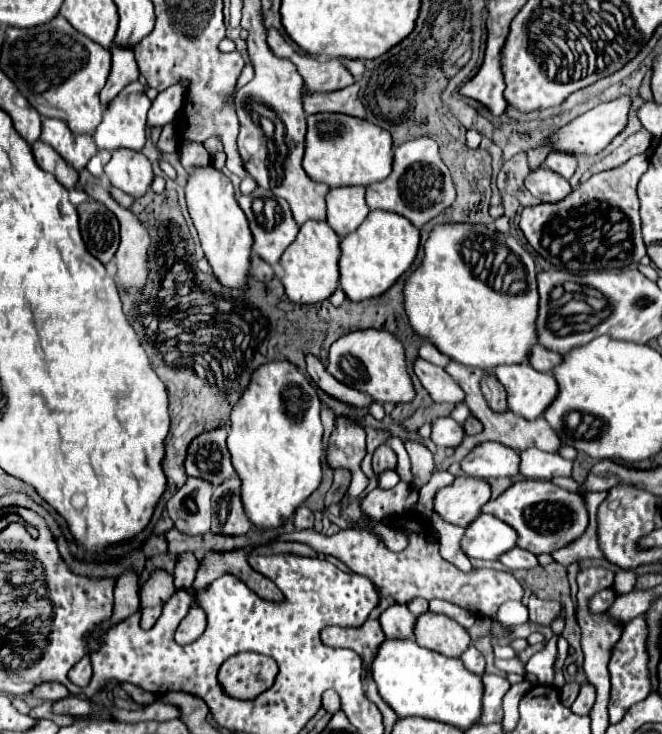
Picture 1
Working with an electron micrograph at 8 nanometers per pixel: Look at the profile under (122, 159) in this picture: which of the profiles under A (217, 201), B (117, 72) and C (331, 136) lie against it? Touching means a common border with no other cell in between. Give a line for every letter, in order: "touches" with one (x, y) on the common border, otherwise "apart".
A: apart
B: apart
C: apart

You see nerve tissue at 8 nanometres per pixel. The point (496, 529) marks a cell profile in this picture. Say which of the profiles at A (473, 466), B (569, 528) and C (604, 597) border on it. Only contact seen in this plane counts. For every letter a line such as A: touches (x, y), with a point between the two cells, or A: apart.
A: apart
B: touches (505, 523)
C: apart

